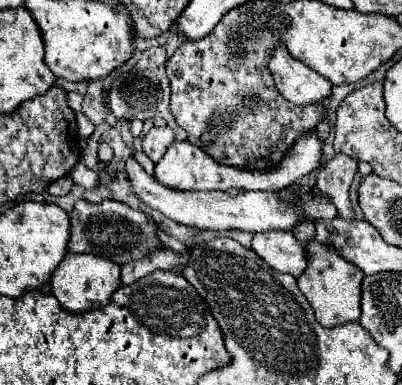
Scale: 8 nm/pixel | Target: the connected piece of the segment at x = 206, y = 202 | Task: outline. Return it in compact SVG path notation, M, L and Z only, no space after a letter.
M132 157L126 160L126 176L136 195L146 205L164 216L172 218L174 222L204 228L204 230L248 230L248 232L264 232L264 230L292 230L292 226L298 224L298 220L304 216L308 220L318 218L336 218L338 210L336 206L318 196L318 194L302 194L304 208L296 208L290 204L284 204L278 200L276 192L240 192L236 196L230 196L226 192L180 192L172 190L168 186L162 186L160 182L146 174L144 168Z

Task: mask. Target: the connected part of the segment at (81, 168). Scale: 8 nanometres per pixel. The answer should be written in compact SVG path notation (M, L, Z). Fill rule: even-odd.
M80 160L74 168L72 168L72 180L74 180L74 184L80 184L82 188L86 188L86 190L94 190L94 188L98 188L100 186L100 178L98 178L98 174L94 172L94 170L90 170L90 168L86 168L86 164Z

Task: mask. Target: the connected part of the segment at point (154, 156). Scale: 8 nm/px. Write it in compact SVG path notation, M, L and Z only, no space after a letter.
M152 128L144 136L140 136L142 150L152 162L158 162L172 142L174 142L174 132L170 128Z

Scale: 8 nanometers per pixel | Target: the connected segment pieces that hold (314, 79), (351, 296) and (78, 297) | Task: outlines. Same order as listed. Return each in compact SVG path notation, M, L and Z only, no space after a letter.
M278 42L272 48L268 70L276 82L278 92L292 104L320 102L332 94L332 84L324 76L304 66L300 60L292 58L288 50L284 50L284 42Z
M314 238L309 241L307 249L311 258L308 260L308 268L298 278L298 288L304 292L310 306L314 308L316 320L328 328L350 320L358 320L360 318L360 282L364 278L364 272L358 266L352 266L344 258L340 258L336 250L322 246Z
M68 252L56 272L50 278L52 294L60 302L62 308L82 314L100 306L106 306L112 298L112 294L120 288L120 266L106 258L98 258L92 254L72 254Z

